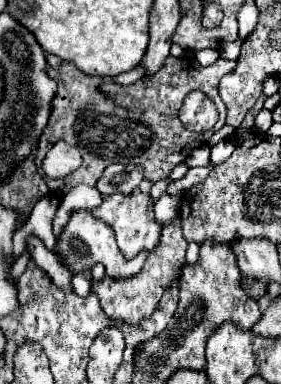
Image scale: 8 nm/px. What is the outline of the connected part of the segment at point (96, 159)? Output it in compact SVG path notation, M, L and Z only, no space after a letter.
M166 57L164 65L156 75L136 81L128 87L114 83L112 77L86 75L72 61L62 61L62 65L56 71L48 67L46 73L58 83L58 89L50 103L52 105L50 121L38 143L38 153L36 153L38 171L42 171L40 159L46 155L46 151L58 139L64 139L68 145L74 145L80 151L82 165L62 179L46 177L50 191L58 197L62 197L62 193L66 195L78 183L96 185L102 171L112 163L142 165L146 171L146 179L150 181L166 179L168 173L188 157L190 147L196 147L198 143L206 143L212 137L212 131L192 133L184 129L184 125L178 119L178 111L182 107L184 97L192 89L204 91L214 101L220 113L218 121L220 119L224 121L226 107L218 95L218 83L222 75L230 73L234 67L236 61L228 61L228 59L218 59L214 65L202 67L192 57L178 57L178 59Z

